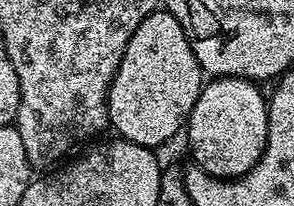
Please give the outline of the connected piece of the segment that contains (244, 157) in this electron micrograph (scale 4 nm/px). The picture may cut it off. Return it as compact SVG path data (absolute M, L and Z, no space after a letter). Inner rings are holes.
M238 76L213 78L202 87L187 121L187 133L189 148L193 151L192 163L199 165L207 174L218 178L244 178L265 152L269 133L269 106L266 93L261 93L257 88L260 87L254 81Z

